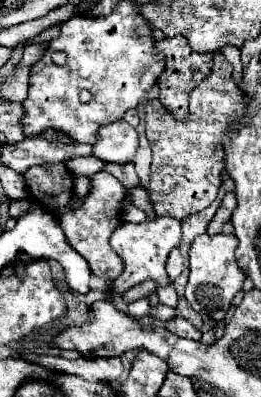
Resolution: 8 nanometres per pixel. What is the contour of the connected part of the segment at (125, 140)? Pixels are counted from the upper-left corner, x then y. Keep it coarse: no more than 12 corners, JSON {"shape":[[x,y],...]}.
{"shape":[[117,121],[101,127],[93,157],[131,163],[137,131]]}

